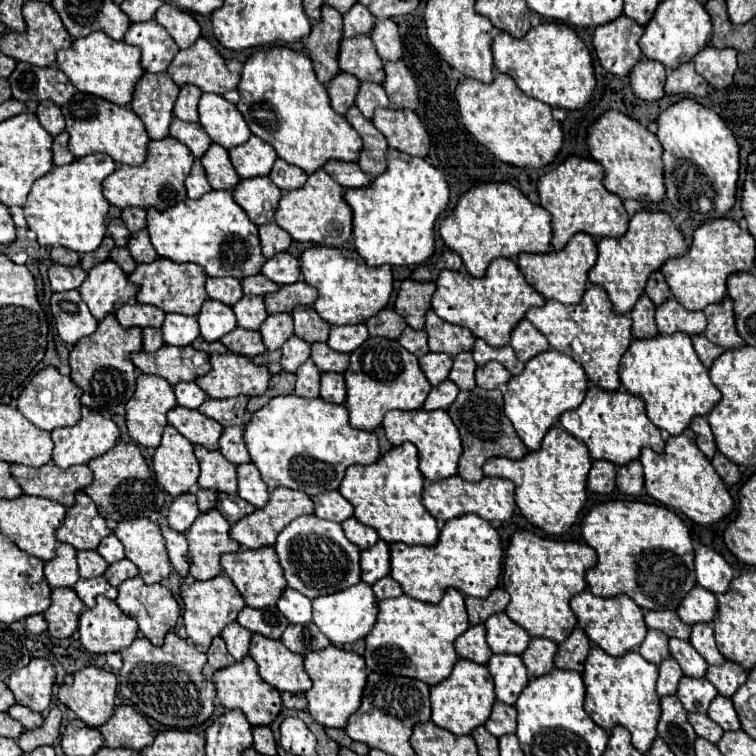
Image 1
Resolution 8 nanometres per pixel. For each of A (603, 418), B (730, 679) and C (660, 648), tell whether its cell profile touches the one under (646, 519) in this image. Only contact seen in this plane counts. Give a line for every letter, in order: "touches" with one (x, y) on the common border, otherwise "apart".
A: apart
B: apart
C: apart

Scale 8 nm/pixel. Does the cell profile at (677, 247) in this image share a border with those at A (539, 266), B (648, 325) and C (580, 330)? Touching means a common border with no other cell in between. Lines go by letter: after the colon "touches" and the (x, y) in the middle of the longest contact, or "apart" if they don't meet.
A: touches (594, 264)
B: touches (636, 302)
C: touches (609, 299)

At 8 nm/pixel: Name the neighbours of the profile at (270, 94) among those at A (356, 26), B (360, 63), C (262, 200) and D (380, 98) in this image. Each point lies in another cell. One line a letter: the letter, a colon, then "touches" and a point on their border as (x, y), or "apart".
A: apart
B: apart
C: apart
D: apart

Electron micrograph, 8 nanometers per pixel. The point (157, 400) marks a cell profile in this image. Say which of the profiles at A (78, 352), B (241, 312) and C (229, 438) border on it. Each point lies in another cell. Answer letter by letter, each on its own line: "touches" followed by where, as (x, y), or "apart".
A: touches (132, 396)
B: apart
C: apart

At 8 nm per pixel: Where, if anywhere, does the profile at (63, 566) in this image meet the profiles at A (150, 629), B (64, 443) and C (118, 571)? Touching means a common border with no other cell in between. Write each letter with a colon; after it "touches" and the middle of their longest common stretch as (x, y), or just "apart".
A: apart
B: apart
C: apart

